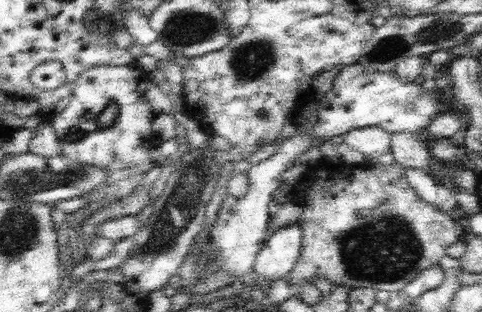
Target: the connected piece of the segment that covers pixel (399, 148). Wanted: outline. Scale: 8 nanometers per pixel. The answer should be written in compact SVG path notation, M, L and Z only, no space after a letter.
M396 132L391 135L391 154L396 164L402 167L418 168L426 175L432 176L430 165L434 157L428 153L423 140L416 138L407 132Z

